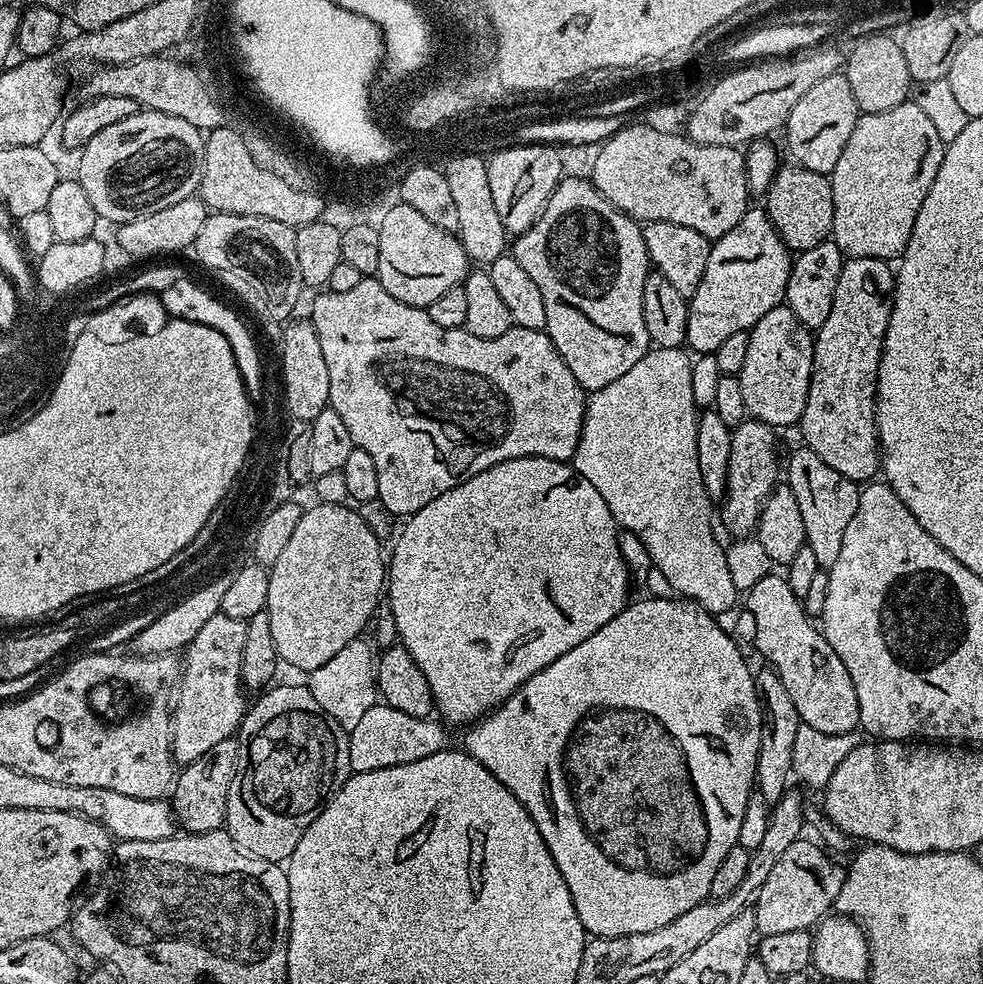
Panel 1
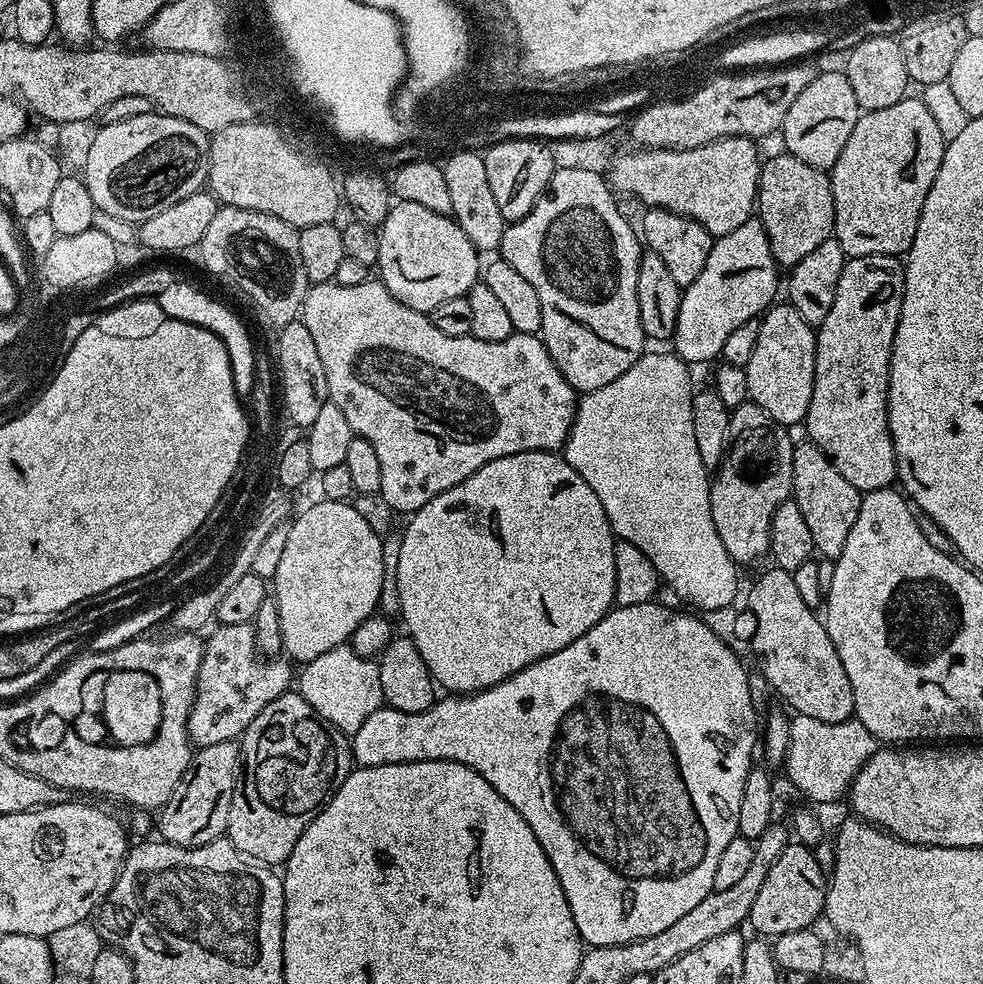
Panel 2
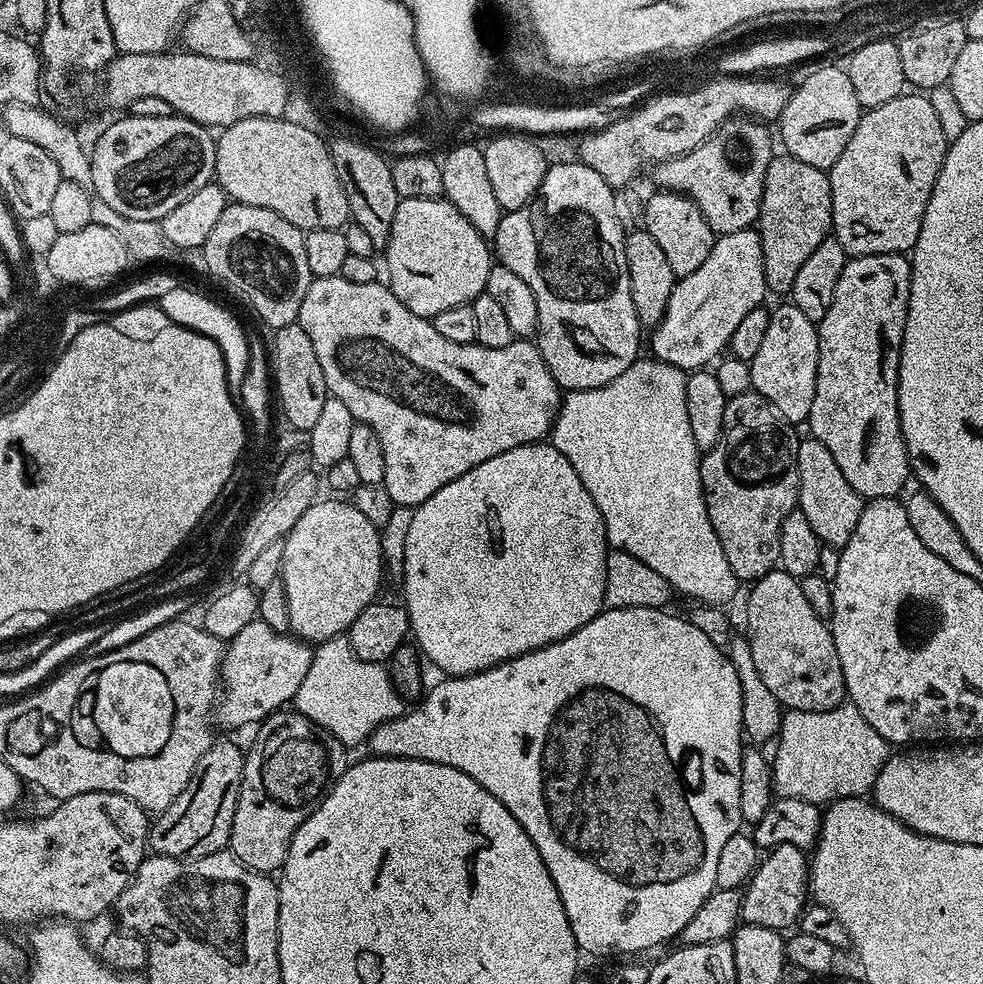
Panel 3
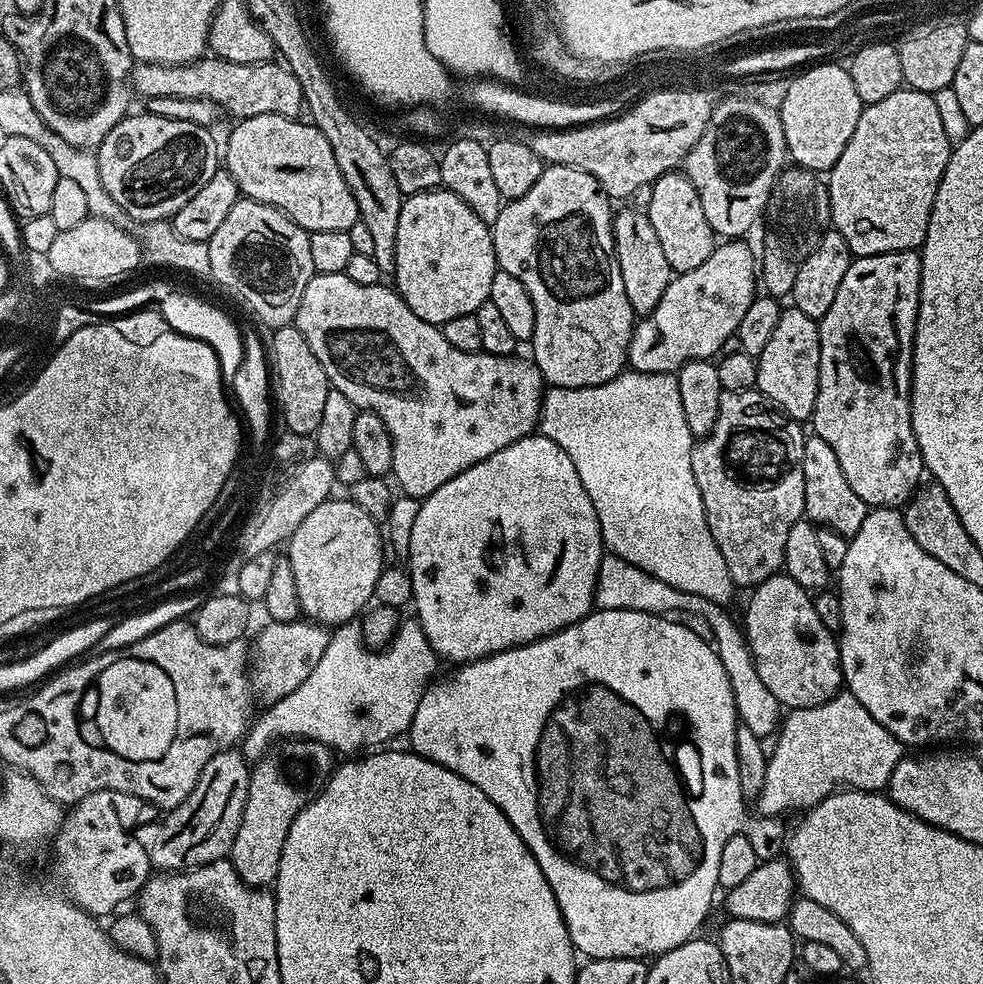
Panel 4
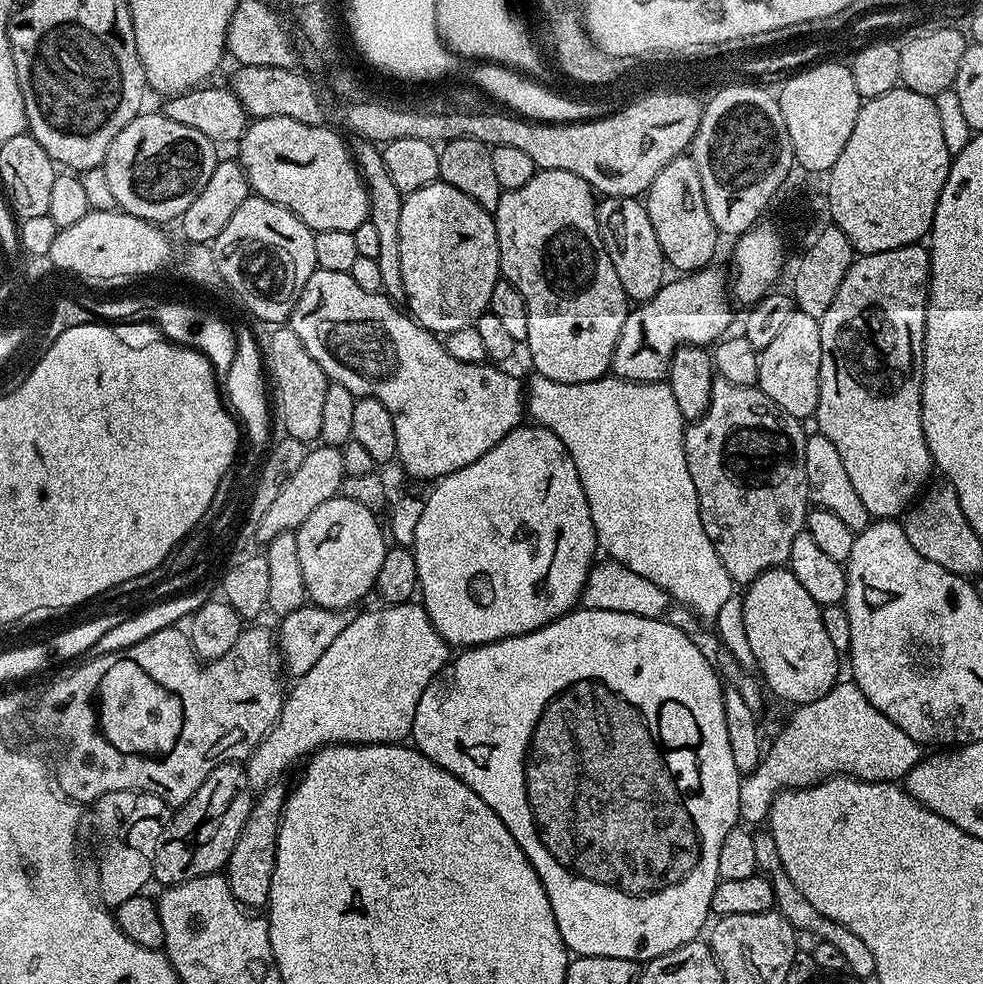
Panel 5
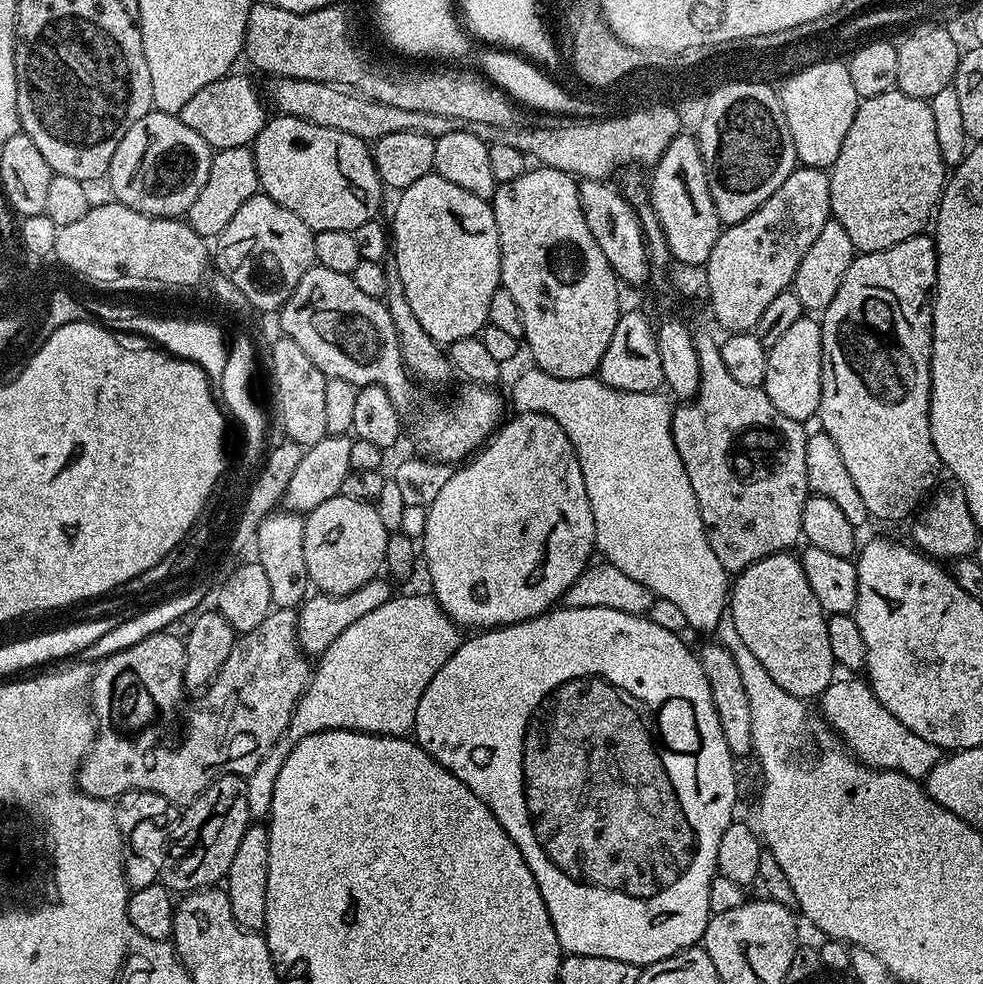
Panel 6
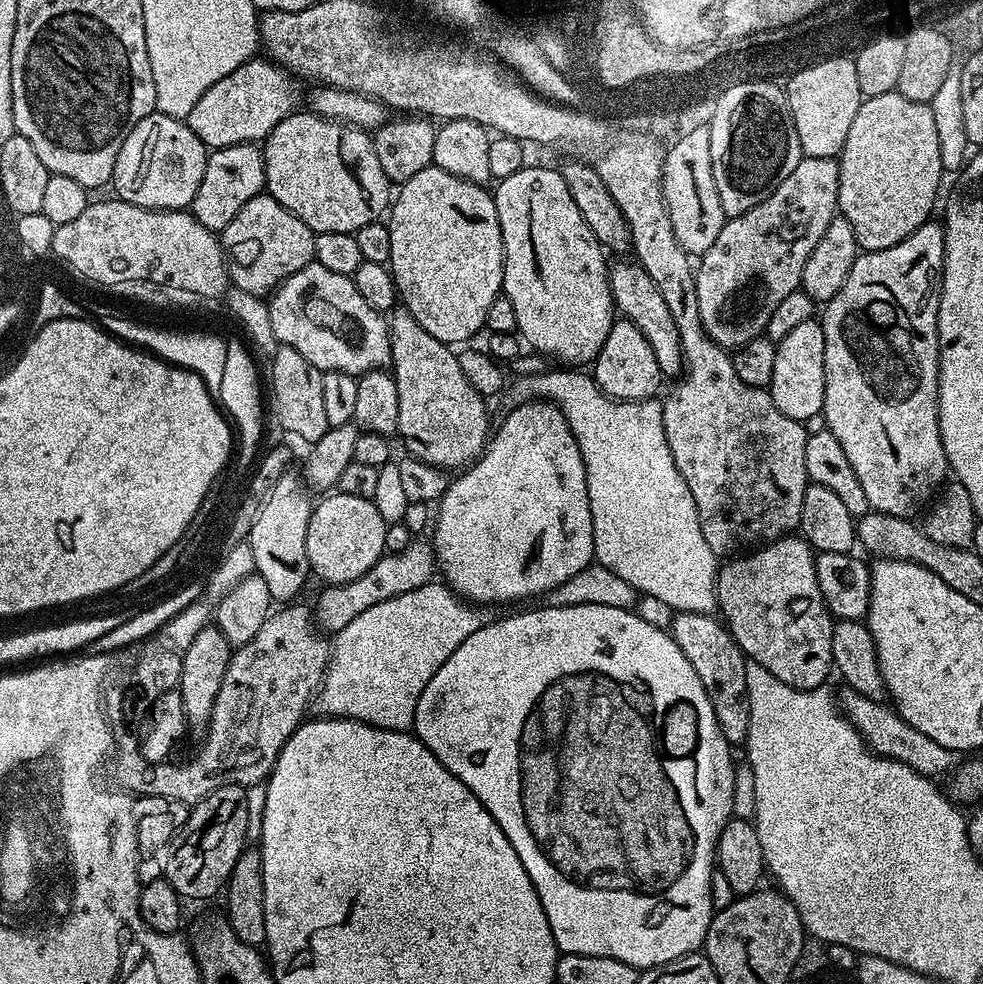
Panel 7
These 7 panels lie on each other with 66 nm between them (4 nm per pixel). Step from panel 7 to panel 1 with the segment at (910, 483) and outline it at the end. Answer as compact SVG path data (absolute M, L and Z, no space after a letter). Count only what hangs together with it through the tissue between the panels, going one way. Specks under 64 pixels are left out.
M854 256L845 259L842 266L842 274L838 274L838 286L834 286L834 306L830 306L830 314L826 318L826 322L822 322L822 326L815 329L814 339L812 342L812 373L810 374L810 386L806 394L806 410L802 410L802 418L798 425L798 431L804 435L803 443L810 450L814 450L814 454L818 454L818 458L822 458L822 462L826 462L826 466L831 466L834 470L838 470L838 474L846 474L846 478L857 482L868 482L873 479L872 476L881 471L880 467L880 439L878 438L878 430L876 429L876 383L878 382L878 366L882 358L882 346L886 338L886 326L890 322L890 314L892 313L892 295L896 293L896 274L893 265L887 260L879 260L878 258L862 258Z

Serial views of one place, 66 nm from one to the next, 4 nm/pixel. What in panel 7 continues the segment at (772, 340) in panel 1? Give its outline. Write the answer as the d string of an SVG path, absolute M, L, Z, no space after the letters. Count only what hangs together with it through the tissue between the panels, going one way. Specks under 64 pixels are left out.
M813 318L802 322L802 326L790 330L786 338L776 344L774 354L774 378L770 385L772 401L786 418L809 422L821 415L824 410L824 355L826 338L824 325Z

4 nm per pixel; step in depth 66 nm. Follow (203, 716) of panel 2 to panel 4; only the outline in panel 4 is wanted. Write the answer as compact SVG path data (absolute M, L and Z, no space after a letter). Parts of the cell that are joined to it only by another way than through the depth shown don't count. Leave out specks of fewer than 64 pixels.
M307 618L292 620L288 624L274 620L265 625L256 641L250 644L250 687L259 699L261 696L265 700L265 705L271 706L306 682L314 666L318 666L326 646L330 646L332 632L325 625Z

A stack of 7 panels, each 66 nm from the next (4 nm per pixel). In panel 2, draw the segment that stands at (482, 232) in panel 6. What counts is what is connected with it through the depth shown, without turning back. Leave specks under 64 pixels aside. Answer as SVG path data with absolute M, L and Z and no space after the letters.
M396 200L389 207L386 218L378 226L380 241L378 242L378 262L375 267L380 271L379 283L398 302L410 306L410 310L430 314L434 306L446 302L450 298L467 296L482 276L482 256L476 247L462 234L462 226L458 226L451 216L434 214L434 210L426 210L426 206L418 206L418 202Z

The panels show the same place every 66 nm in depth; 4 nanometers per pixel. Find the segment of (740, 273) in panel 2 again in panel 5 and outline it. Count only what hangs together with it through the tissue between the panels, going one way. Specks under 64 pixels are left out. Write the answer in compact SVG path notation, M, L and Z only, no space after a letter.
M716 266L701 268L699 272L681 275L680 280L669 279L654 294L654 298L637 303L629 311L626 322L622 322L622 334L618 334L618 342L614 350L614 358L610 369L611 375L622 380L637 380L643 384L655 384L667 381L672 355L684 344L701 346L715 345L729 331L732 324L733 301L730 299L730 284Z

